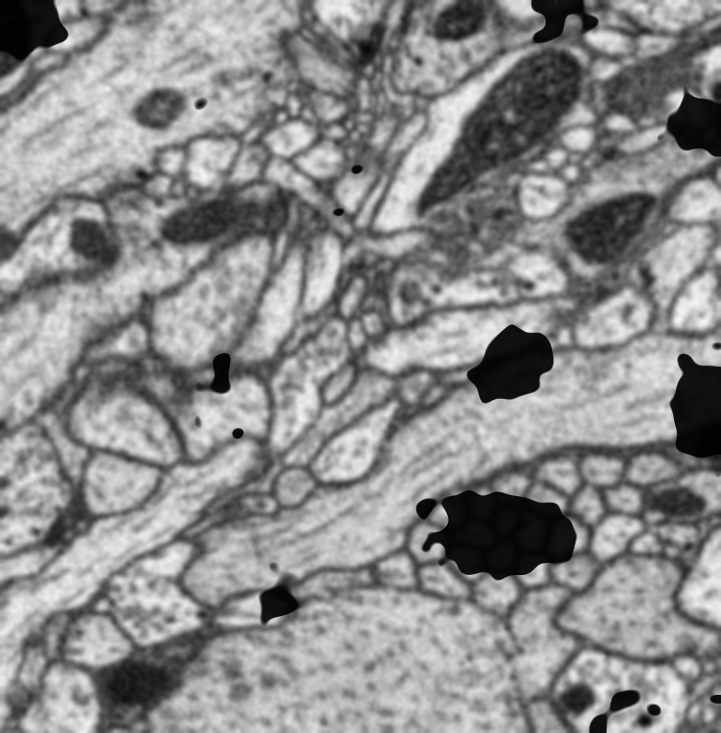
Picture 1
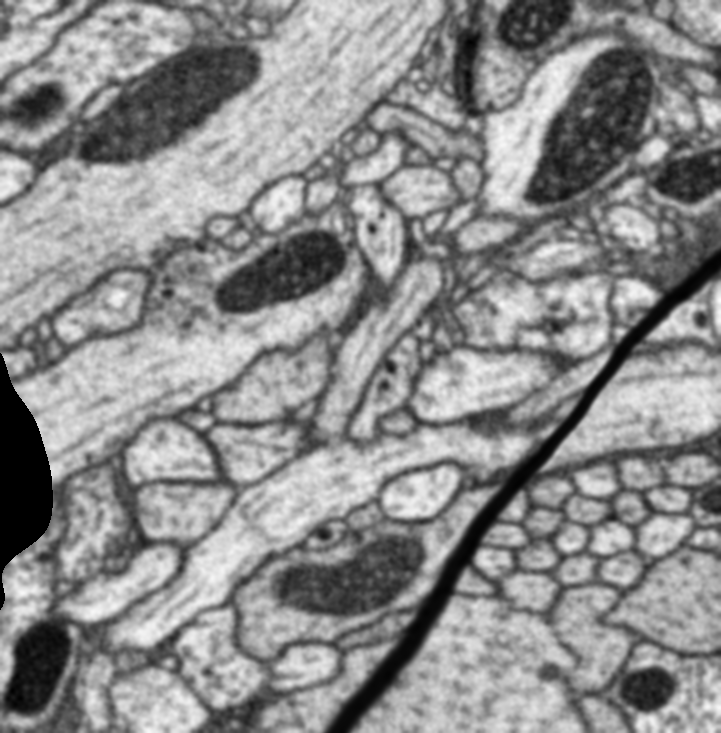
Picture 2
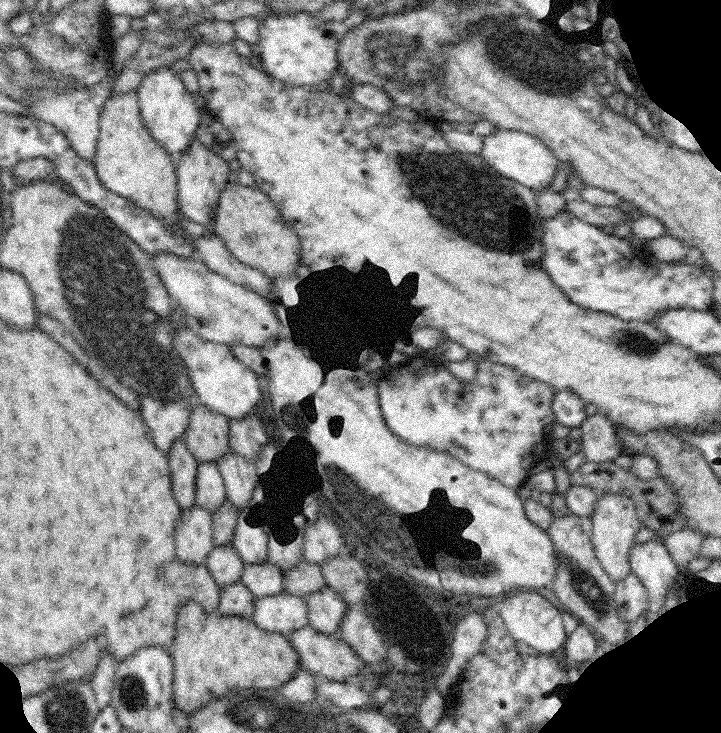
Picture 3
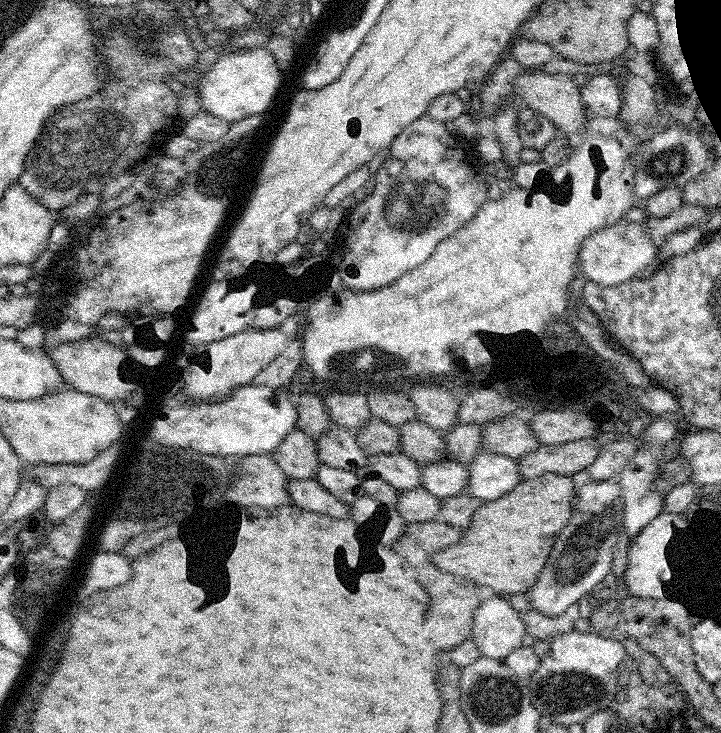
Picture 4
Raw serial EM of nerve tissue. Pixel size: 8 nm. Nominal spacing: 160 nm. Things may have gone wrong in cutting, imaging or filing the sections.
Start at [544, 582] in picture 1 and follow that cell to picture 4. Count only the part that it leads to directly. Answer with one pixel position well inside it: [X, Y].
[422, 506]

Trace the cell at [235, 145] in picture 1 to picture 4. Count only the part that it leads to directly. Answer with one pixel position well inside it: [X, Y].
[243, 87]

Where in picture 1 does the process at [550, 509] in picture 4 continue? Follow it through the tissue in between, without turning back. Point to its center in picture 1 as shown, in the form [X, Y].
[630, 611]

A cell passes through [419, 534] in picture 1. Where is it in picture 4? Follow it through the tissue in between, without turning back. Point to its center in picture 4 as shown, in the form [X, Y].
[298, 456]

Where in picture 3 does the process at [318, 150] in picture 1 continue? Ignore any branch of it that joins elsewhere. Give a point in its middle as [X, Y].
[568, 409]

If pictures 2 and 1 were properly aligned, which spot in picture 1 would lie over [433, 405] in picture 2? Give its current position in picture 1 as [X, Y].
[356, 372]

